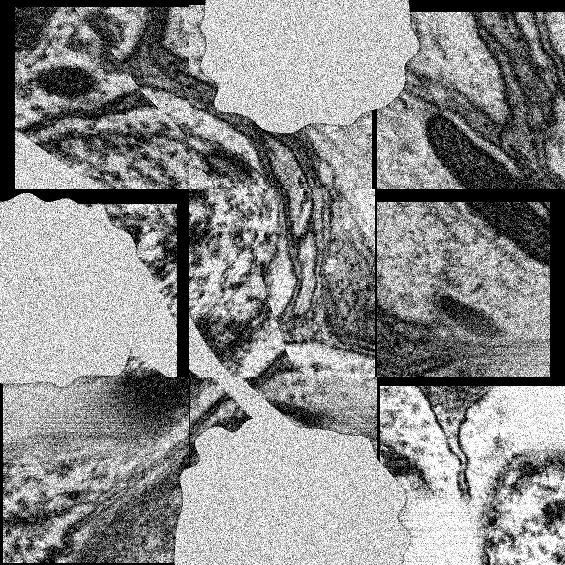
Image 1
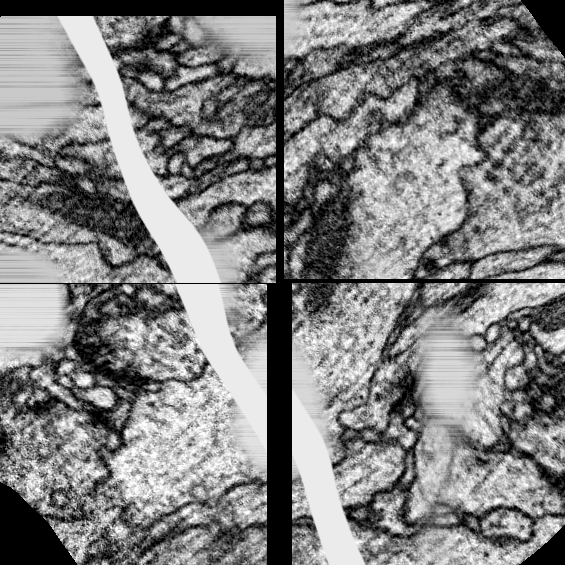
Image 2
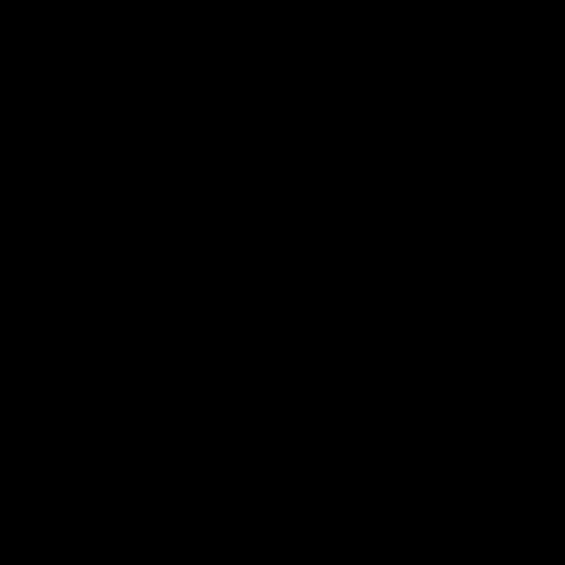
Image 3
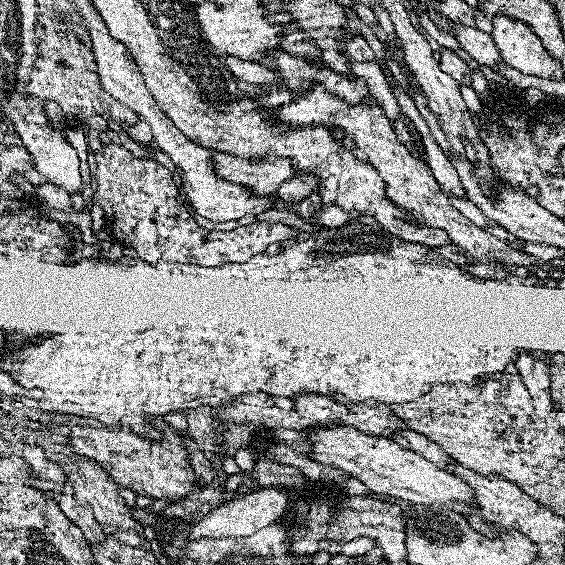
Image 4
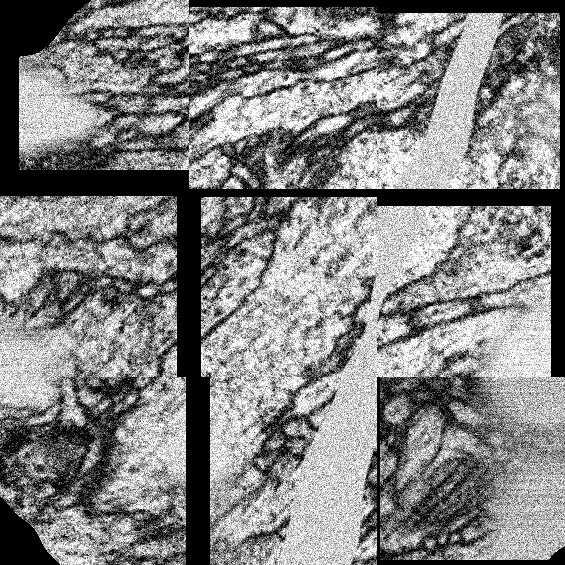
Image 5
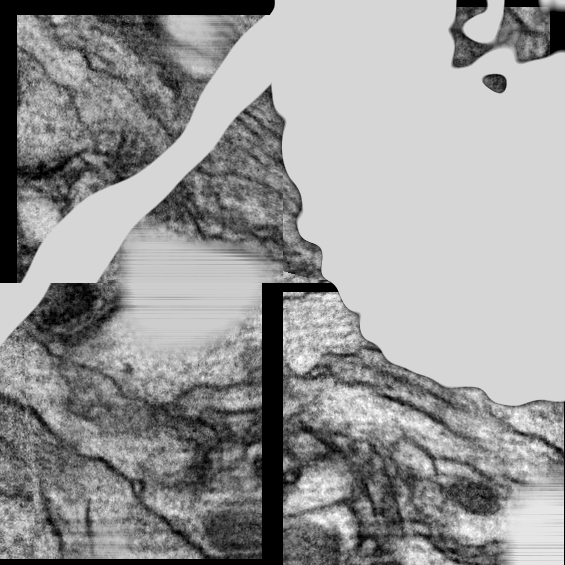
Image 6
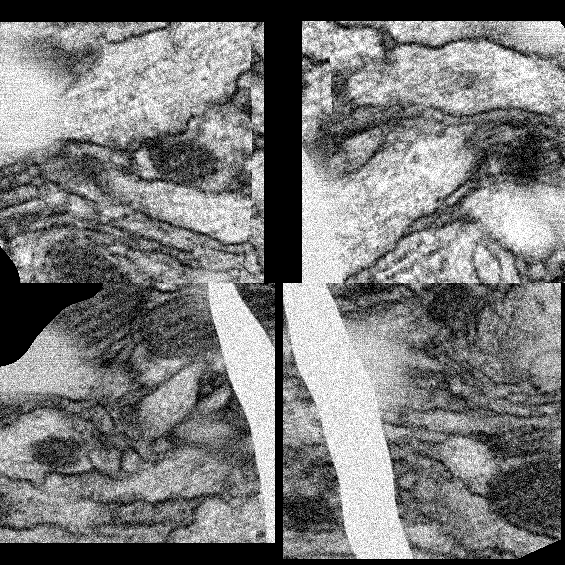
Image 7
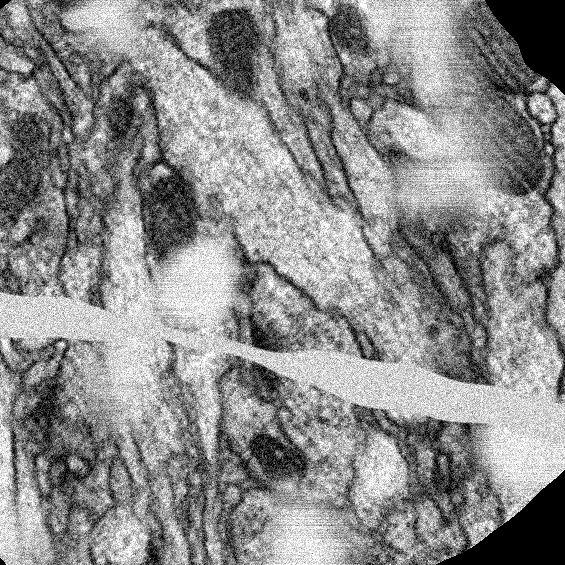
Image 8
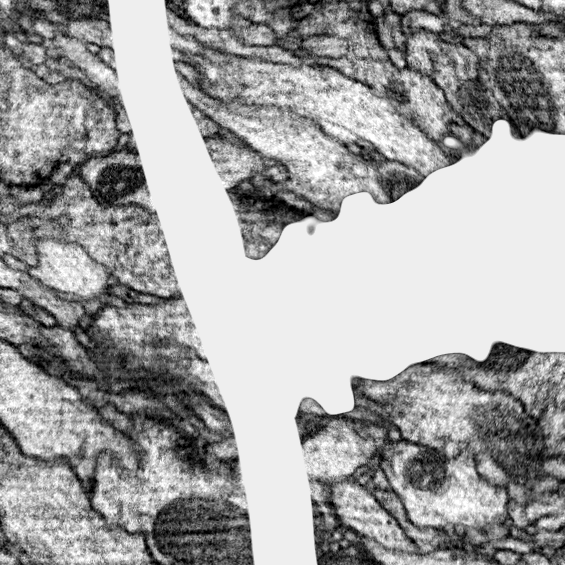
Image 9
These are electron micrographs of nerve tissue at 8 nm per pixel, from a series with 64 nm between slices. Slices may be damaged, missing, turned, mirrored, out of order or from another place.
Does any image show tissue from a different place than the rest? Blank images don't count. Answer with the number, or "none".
1

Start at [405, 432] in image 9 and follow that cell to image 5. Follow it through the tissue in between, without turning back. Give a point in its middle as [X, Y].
[546, 294]

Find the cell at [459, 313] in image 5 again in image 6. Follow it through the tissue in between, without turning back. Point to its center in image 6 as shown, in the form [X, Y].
[397, 389]

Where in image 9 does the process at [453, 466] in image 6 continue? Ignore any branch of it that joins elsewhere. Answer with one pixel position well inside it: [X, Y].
[430, 493]

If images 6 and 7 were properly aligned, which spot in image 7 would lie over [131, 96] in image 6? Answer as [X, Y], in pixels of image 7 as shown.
[484, 371]

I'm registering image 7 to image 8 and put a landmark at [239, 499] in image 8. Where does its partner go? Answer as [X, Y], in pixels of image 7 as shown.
[481, 353]

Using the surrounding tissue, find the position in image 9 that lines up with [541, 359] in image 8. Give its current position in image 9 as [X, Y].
[43, 436]

